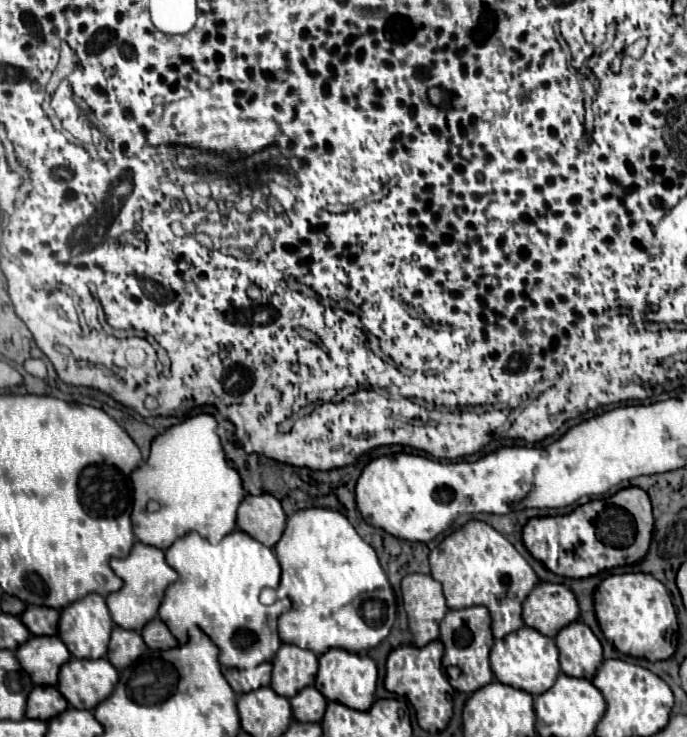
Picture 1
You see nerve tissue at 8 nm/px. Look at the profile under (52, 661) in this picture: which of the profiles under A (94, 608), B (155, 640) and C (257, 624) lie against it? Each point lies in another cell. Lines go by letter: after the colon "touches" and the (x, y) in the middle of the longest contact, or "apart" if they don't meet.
A: touches (65, 645)
B: apart
C: apart

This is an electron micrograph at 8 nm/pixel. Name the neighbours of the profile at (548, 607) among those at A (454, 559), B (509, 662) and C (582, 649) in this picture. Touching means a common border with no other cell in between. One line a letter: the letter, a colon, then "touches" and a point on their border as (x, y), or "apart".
A: touches (524, 600)
B: touches (538, 631)
C: touches (565, 626)

